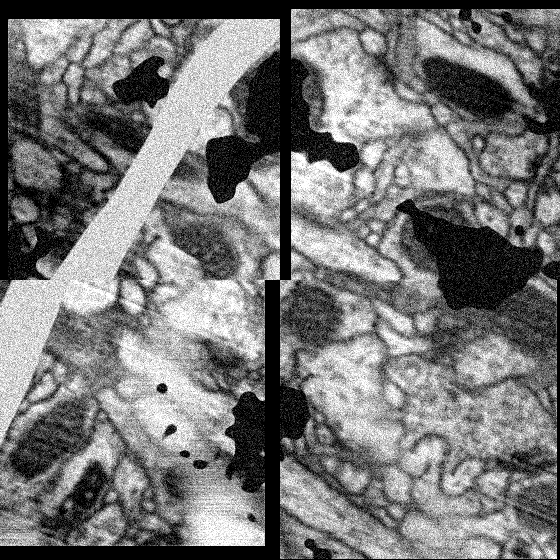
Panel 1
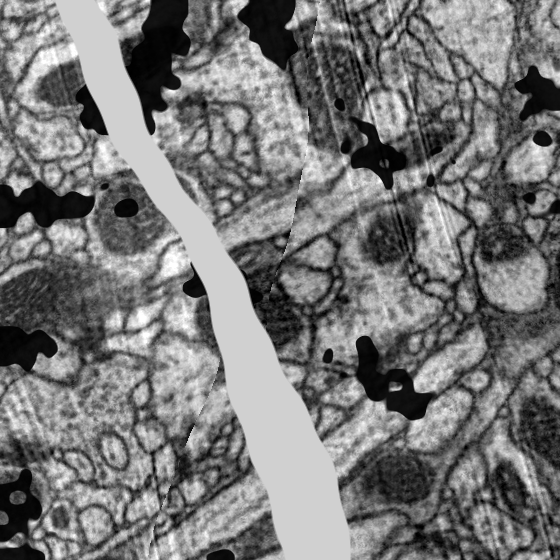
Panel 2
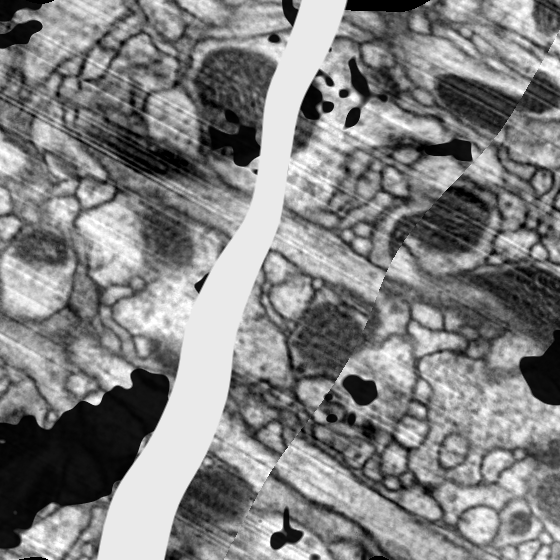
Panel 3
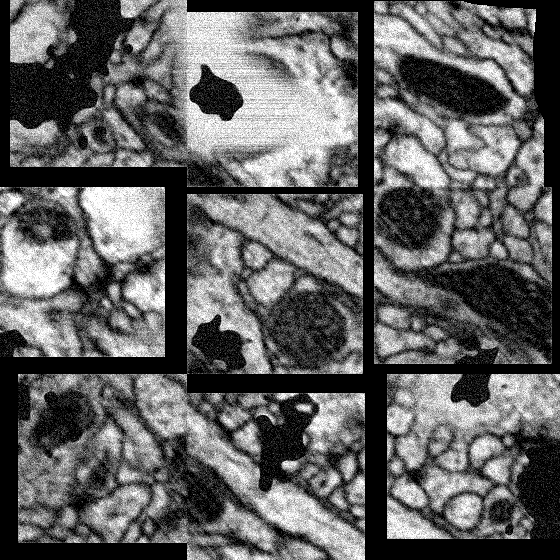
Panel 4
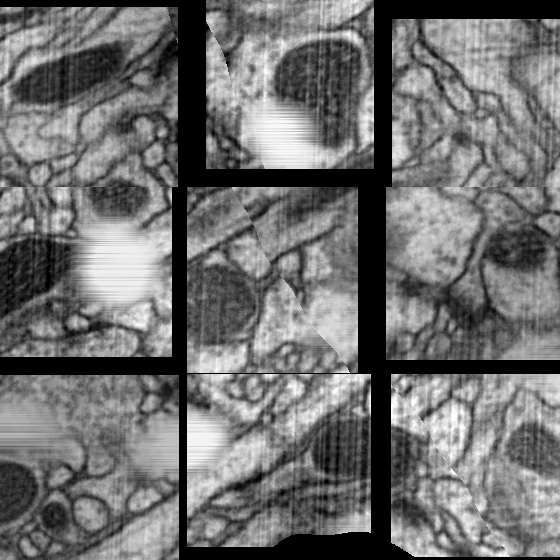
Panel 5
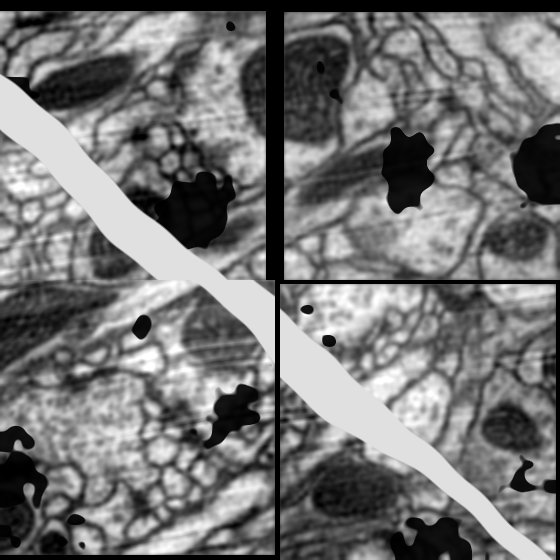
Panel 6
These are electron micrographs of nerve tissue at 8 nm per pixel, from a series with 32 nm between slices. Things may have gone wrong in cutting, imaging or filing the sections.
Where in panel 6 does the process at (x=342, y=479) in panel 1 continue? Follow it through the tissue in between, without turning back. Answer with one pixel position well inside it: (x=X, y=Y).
(x=205, y=475)

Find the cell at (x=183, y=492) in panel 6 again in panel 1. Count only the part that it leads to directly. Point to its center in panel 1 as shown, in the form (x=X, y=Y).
(x=397, y=484)

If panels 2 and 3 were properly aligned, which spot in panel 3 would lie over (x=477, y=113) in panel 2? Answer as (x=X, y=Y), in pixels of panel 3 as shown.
(x=57, y=109)

